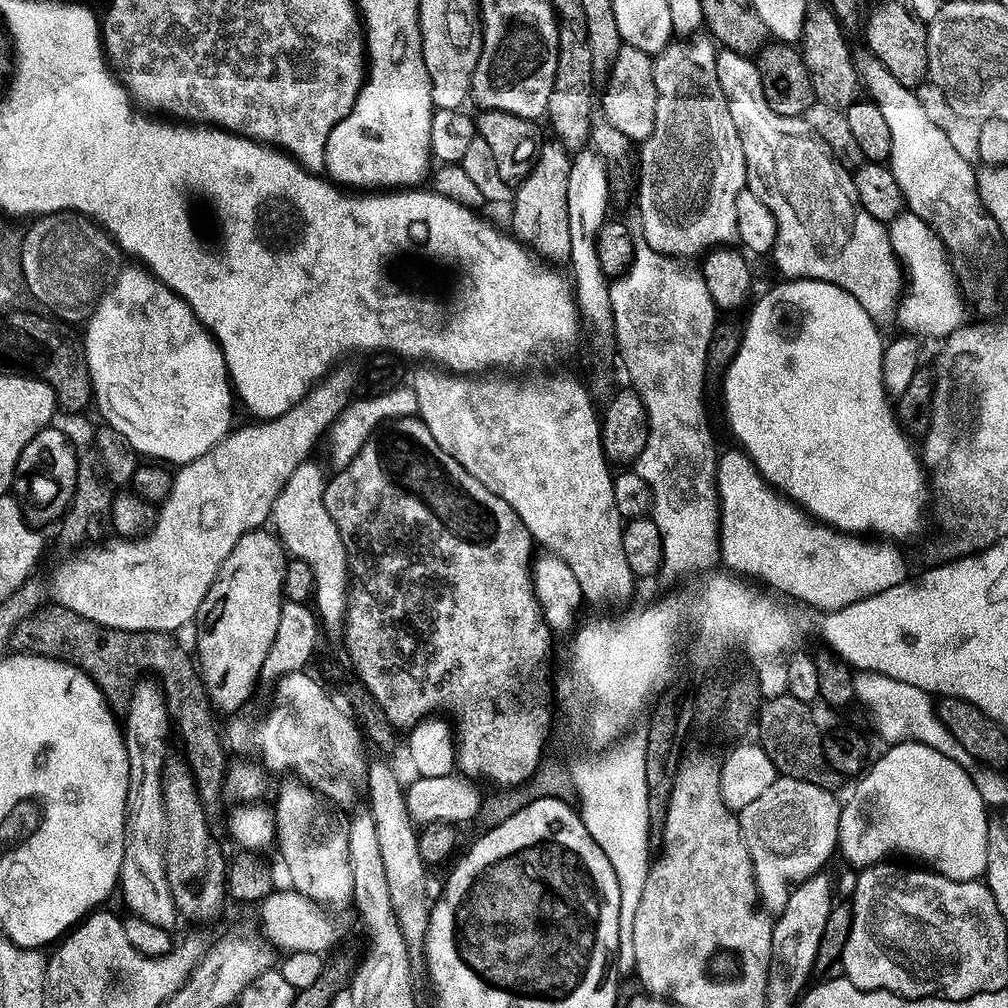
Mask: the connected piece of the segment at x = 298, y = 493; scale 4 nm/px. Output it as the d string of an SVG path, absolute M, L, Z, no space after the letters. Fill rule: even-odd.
M312 463L299 464L290 474L274 502L270 524L287 555L310 566L315 584L314 611L323 631L339 637L344 631L344 616L348 613L348 555L338 534L338 526L334 526L334 518L330 518L324 505L326 476L320 473L318 465Z

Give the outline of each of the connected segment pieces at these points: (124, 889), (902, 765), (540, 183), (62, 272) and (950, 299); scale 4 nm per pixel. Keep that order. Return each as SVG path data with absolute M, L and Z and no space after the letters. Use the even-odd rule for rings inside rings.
M144 678L133 687L132 696L126 705L128 717L123 717L122 731L124 745L128 751L128 797L124 807L124 853L118 881L119 895L124 895L127 911L138 918L146 918L146 922L154 922L154 926L175 929L178 913L174 906L174 898L170 894L170 886L166 882L166 862L164 861L164 839L166 838L166 810L162 798L162 774L164 765L170 759L168 753L168 728L170 732L170 713L168 701L164 698L164 690L152 678Z
M897 742L886 749L888 750L876 762L874 760L856 782L859 783L848 802L846 800L841 805L837 840L839 855L842 854L854 868L881 863L892 857L892 854L910 856L926 862L927 867L952 881L981 879L986 868L990 816L970 776L960 764L920 742Z
M552 138L541 143L540 152L532 161L530 174L521 184L515 185L514 199L510 205L512 211L512 228L517 240L530 247L539 257L546 259L554 264L565 263L570 254L570 214L566 210L566 186L570 186L570 166L572 156L568 149L564 148L560 141Z
M53 214L26 228L21 246L23 283L35 298L63 321L87 315L116 280L124 256L111 236L91 219L76 214ZM110 264L113 268L98 268Z
M906 210L893 219L888 226L891 246L901 260L906 273L906 295L901 297L898 308L898 321L904 326L903 331L917 337L933 336L937 342L943 341L965 323L965 301L962 299L960 286L952 273L950 258L944 245L933 229Z

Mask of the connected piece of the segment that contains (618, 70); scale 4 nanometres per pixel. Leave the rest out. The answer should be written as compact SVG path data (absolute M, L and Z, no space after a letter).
M621 45L609 69L608 82L598 106L602 108L605 123L626 134L628 140L643 142L653 132L656 113L656 87L654 86L651 57L632 46Z

